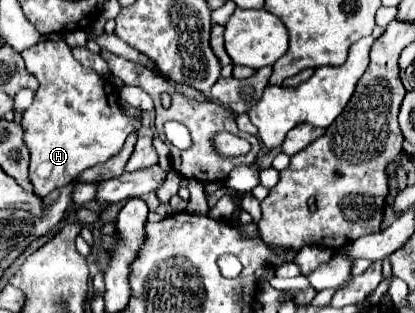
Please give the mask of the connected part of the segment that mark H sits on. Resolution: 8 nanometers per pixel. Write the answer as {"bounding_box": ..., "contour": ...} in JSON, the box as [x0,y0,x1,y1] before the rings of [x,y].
{"bounding_box":[21,40,141,198],"contour":[[[57,40],[57,42],[41,42],[33,48],[27,48],[21,52],[27,70],[37,76],[39,80],[39,90],[35,92],[33,106],[25,110],[25,120],[21,122],[25,132],[25,144],[31,150],[31,166],[29,166],[29,180],[33,184],[33,192],[43,198],[51,190],[67,186],[73,182],[83,170],[107,162],[111,156],[119,154],[123,148],[125,140],[129,134],[139,132],[141,128],[141,118],[129,118],[127,114],[121,112],[117,98],[115,98],[115,88],[109,84],[109,80],[103,80],[97,72],[81,66],[73,54],[67,42]]]}

